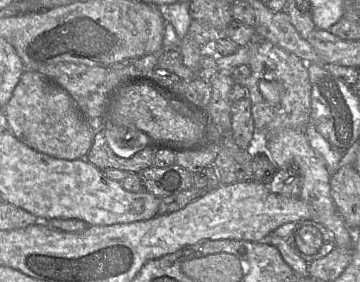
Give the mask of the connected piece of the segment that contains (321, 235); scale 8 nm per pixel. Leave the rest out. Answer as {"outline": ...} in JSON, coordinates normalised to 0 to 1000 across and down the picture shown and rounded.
{"outline":[[[869,780],[822,791],[794,855],[853,933],[906,908],[933,876],[922,826]]]}

